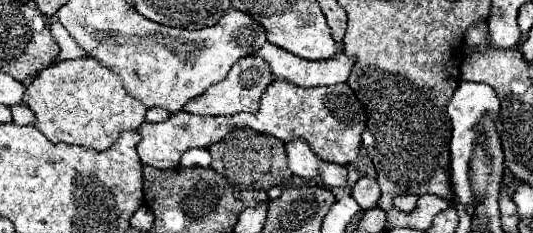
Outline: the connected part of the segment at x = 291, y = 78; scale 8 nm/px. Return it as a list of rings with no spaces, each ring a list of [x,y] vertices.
[[[269,42],[255,54],[267,62],[273,76],[287,80],[295,86],[303,86],[303,88],[347,82],[349,72],[355,64],[355,60],[345,56],[343,52],[339,52],[335,58],[329,58],[329,60],[309,62]]]

